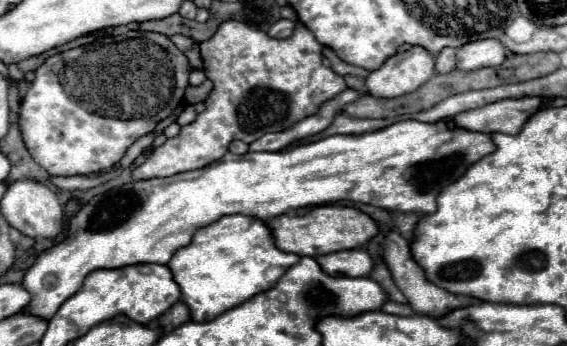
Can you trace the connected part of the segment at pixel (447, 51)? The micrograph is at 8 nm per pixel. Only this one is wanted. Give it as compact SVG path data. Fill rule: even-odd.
M443 48L437 56L437 62L435 62L437 74L447 74L453 68L455 68L455 48Z

